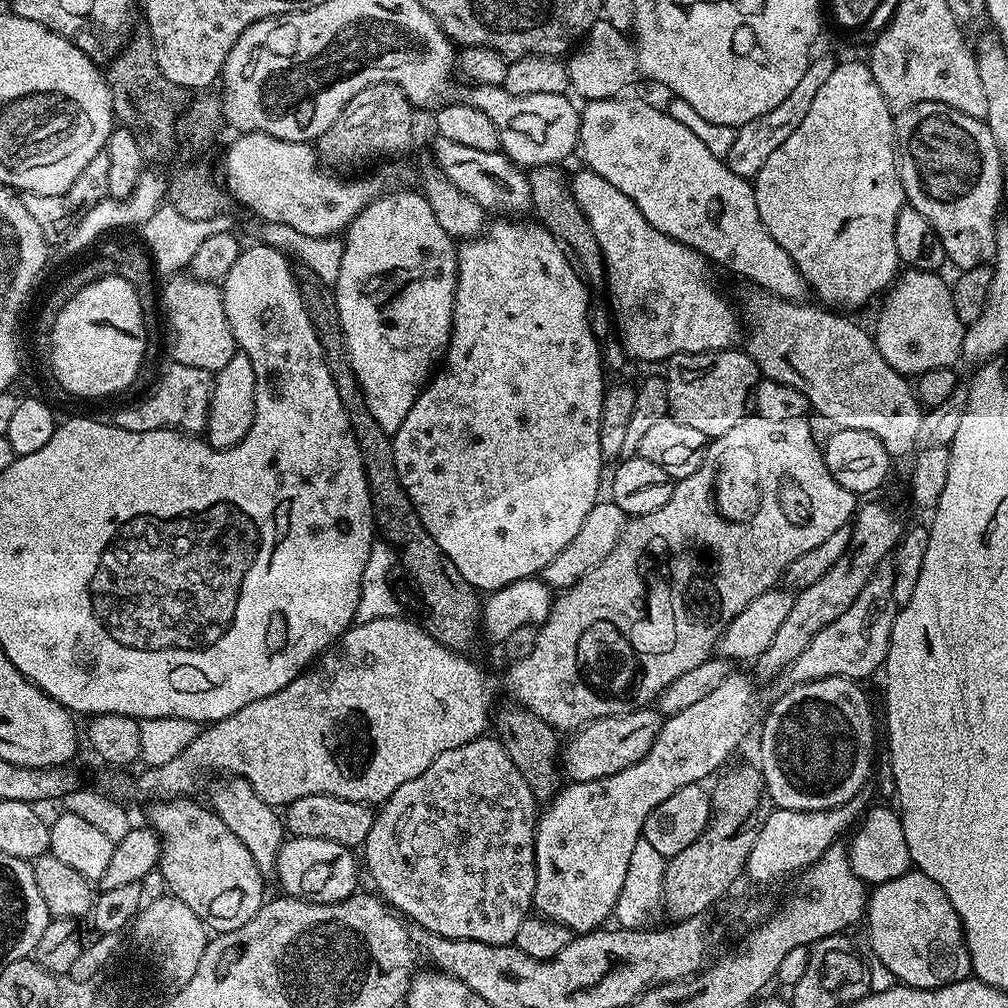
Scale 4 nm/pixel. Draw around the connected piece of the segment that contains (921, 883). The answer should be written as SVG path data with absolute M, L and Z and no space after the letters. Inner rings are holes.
M909 870L898 878L890 878L890 882L882 882L871 889L866 909L866 925L868 924L868 944L872 947L872 956L890 970L893 981L908 984L911 988L941 988L959 980L972 976L972 963L968 947L964 941L964 927L950 906L950 898L934 882L934 878L926 878L926 874Z

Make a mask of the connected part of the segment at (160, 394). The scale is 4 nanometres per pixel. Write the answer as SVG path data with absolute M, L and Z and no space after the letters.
M175 362L169 365L168 369L163 369L150 394L137 399L137 404L128 404L117 410L114 423L118 427L135 432L175 428L185 434L200 434L207 429L213 373L198 370L198 366L182 366Z

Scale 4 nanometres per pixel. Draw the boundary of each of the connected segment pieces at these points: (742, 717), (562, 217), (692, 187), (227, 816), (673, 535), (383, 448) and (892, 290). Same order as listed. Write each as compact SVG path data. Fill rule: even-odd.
M733 674L718 686L718 690L694 702L694 706L686 706L686 710L667 717L658 738L654 738L654 746L650 746L643 760L606 778L581 784L572 782L561 787L547 801L548 809L545 812L543 809L536 821L536 885L532 895L535 911L553 924L566 926L573 934L605 927L613 919L618 894L622 894L622 882L626 882L626 870L630 867L630 854L634 854L634 846L644 835L644 823L650 810L666 802L670 794L682 790L682 786L700 784L711 772L719 773L757 724L756 688L746 677Z
M545 166L543 168L533 168L527 173L530 190L532 191L531 211L534 215L536 214L535 219L544 225L544 228L551 233L555 240L559 240L565 249L571 253L585 281L593 289L603 289L606 284L604 259L600 253L598 238L594 238L582 210L576 205L569 181L566 176L564 180L562 169L563 167L560 166Z
M628 94L611 96L605 100L587 101L580 108L580 143L578 152L579 155L584 155L584 160L588 163L585 165L594 174L606 178L606 182L610 182L610 186L622 190L622 194L626 194L626 198L630 198L630 202L634 202L634 206L638 206L638 210L642 210L646 222L650 222L650 226L654 226L654 230L662 230L662 234L682 242L687 248L693 248L695 252L700 253L705 260L713 265L721 264L722 267L729 268L734 275L749 280L752 286L768 292L772 296L777 296L783 300L800 302L807 297L804 295L809 295L808 283L802 278L798 266L794 266L790 254L786 254L786 250L782 250L782 246L778 246L778 242L774 242L774 238L766 230L766 226L762 222L762 214L758 214L758 202L754 198L752 184L745 177L734 174L734 170L730 170L727 163L717 156L710 146L706 146L706 142L702 142L702 138L698 138L698 134L694 134L689 128L682 126L682 122L678 122L678 118L671 116L663 107L655 108L654 105L647 104L644 100L631 100Z
M241 776L217 780L220 781L212 788L212 811L218 814L218 818L222 818L222 822L226 822L226 826L230 826L230 830L234 830L234 834L238 834L238 838L242 838L242 846L250 850L254 866L258 866L260 873L266 878L275 877L278 850L286 839L283 819L273 805L258 798L254 786L250 786L250 782L246 782Z
M745 414L738 426L715 437L704 450L702 466L698 466L694 474L673 483L670 502L650 514L629 519L614 550L610 550L610 554L606 554L606 558L602 558L602 562L591 568L572 588L561 591L555 597L550 614L544 623L539 625L534 650L526 658L515 661L508 672L508 688L516 699L513 701L521 708L529 708L535 716L545 720L552 728L561 733L572 734L590 721L603 716L621 716L623 712L632 712L635 708L649 707L659 697L660 691L670 686L670 682L682 678L682 674L689 673L710 659L717 651L720 636L729 622L738 618L738 614L742 614L742 610L746 610L746 606L750 606L750 602L754 602L758 594L769 591L775 585L772 583L779 581L785 570L798 558L802 558L806 550L814 550L814 546L830 538L834 530L845 527L857 511L857 497L850 490L846 490L846 486L838 486L838 482L830 474L824 464L821 445L818 440L816 444L808 423L807 419L798 418L773 422L770 418Z
M297 267L295 273L306 314L314 326L314 334L318 334L318 346L322 346L324 361L334 378L334 386L338 386L338 398L342 398L342 410L346 410L346 418L350 418L354 438L362 454L375 531L393 546L404 544L398 548L398 564L401 569L404 567L408 571L408 580L424 607L423 627L440 643L456 650L468 650L464 648L471 646L476 632L478 636L482 628L481 597L476 589L470 586L470 582L466 582L466 578L458 574L458 566L454 566L454 562L446 558L442 549L428 539L428 531L422 526L406 490L400 484L398 466L394 466L392 436L382 430L382 426L378 426L378 421L374 419L374 414L370 414L370 406L366 406L364 391L352 369L335 291L329 285L323 284L308 267Z
M917 268L901 271L883 297L884 305L874 327L876 348L896 372L902 372L909 378L951 369L948 367L961 359L966 325L954 311L952 289L949 281L942 277Z

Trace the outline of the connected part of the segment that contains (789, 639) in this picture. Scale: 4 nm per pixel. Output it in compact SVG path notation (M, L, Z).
M868 504L863 508L864 505L851 521L852 533L846 554L842 554L842 558L838 558L838 562L834 562L834 566L830 566L830 570L826 570L826 574L822 574L814 586L806 586L795 593L790 614L786 614L782 626L778 626L778 634L774 634L770 646L766 646L759 660L755 661L754 668L758 675L776 676L787 670L798 658L798 654L802 654L802 650L814 642L814 634L818 634L818 630L830 626L838 614L846 614L846 610L850 610L854 598L862 594L862 586L870 582L876 567L893 555L900 537L906 531L906 524L900 521L894 509L884 504Z

